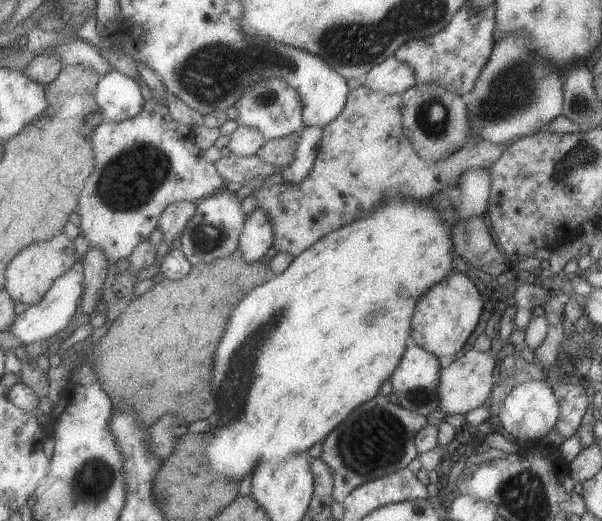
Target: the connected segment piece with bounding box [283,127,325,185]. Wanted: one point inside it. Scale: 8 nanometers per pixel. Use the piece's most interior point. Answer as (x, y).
(310, 145)

